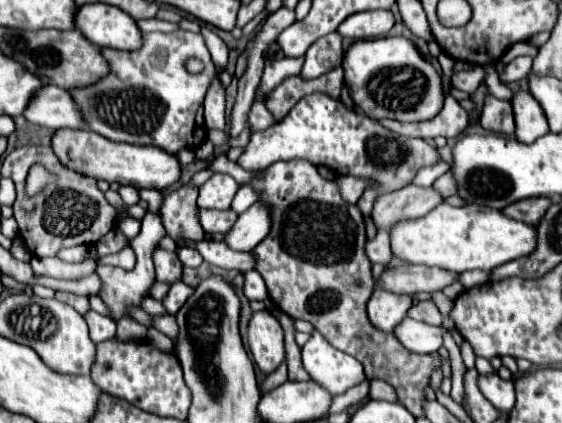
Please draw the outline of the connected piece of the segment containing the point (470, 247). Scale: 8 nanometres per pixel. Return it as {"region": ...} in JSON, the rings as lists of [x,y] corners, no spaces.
{"region":[[[438,205],[416,221],[402,221],[390,233],[392,253],[406,263],[440,267],[446,271],[492,271],[508,261],[526,257],[536,251],[536,227],[506,217],[502,211],[480,209],[472,205],[452,207]]]}

